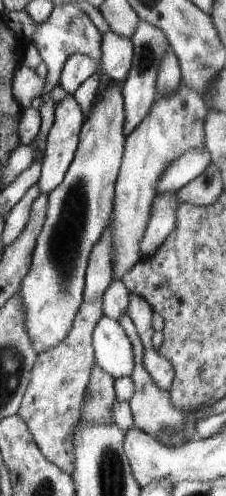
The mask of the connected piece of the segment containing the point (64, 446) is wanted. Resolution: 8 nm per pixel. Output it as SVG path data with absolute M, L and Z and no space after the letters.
M110 221L107 229L104 229L103 237L94 245L89 256L83 303L75 316L71 331L60 345L39 353L31 372L28 390L17 414L26 423L40 452L60 469L71 470L75 467L73 434L75 426L81 421L81 404L85 401L85 388L95 365L92 337L98 321L103 317L103 296L113 279L111 233Z

